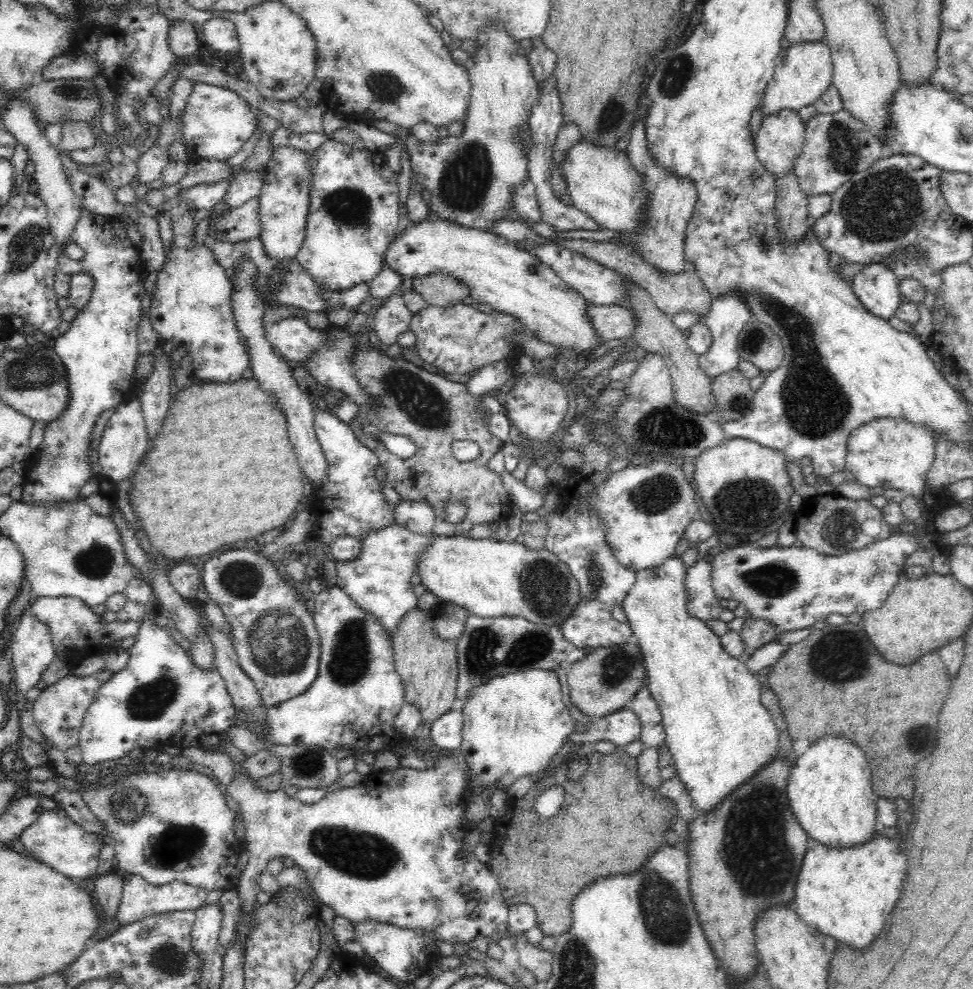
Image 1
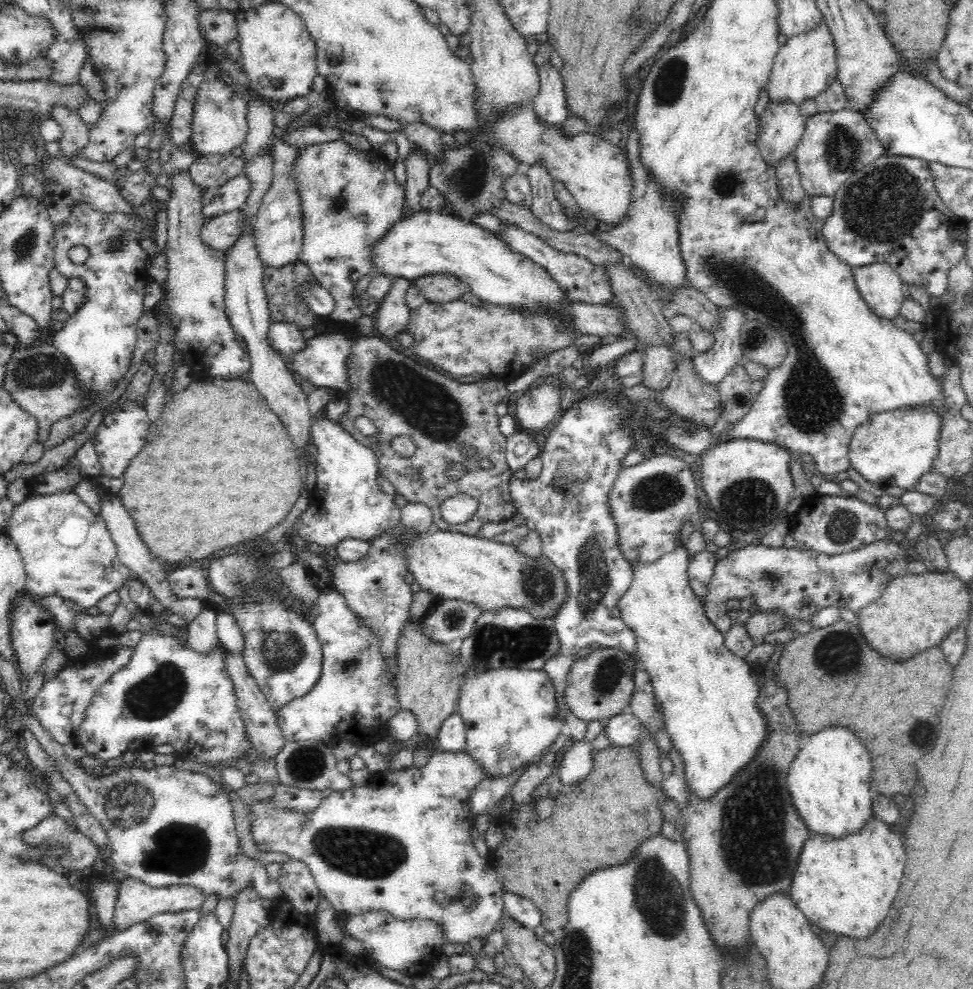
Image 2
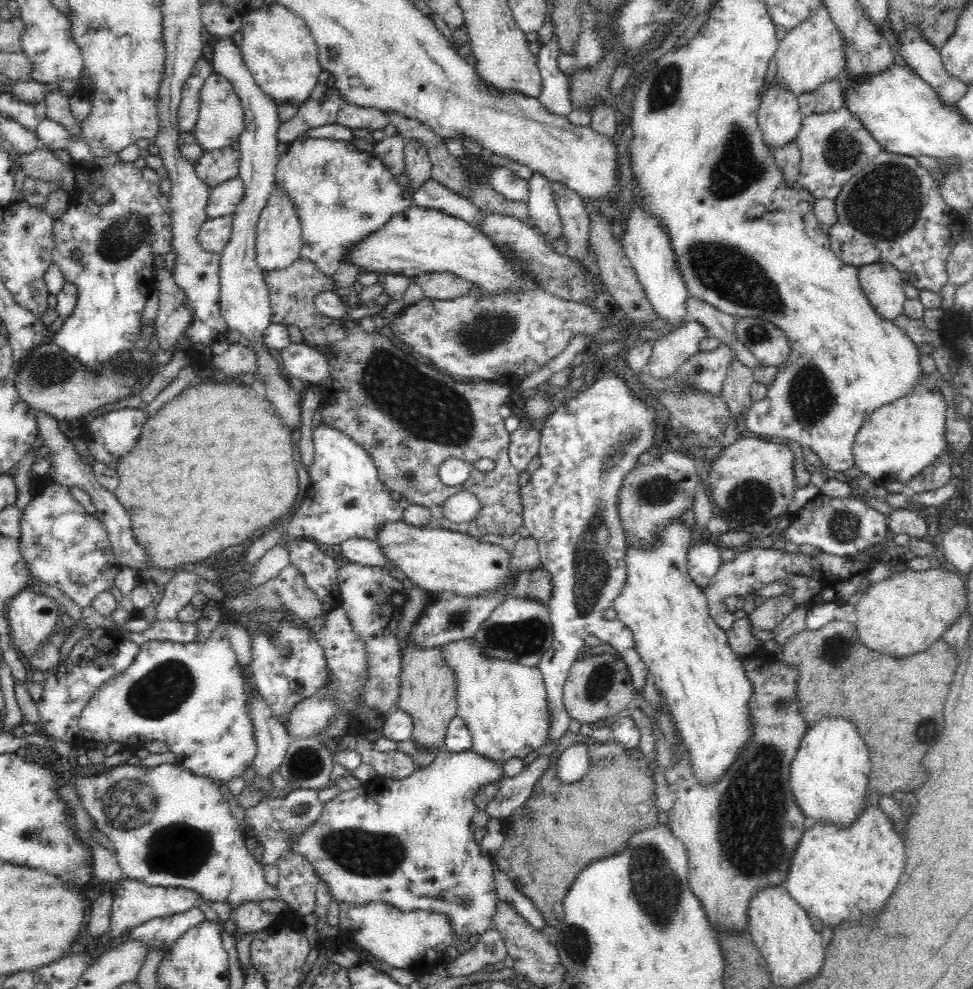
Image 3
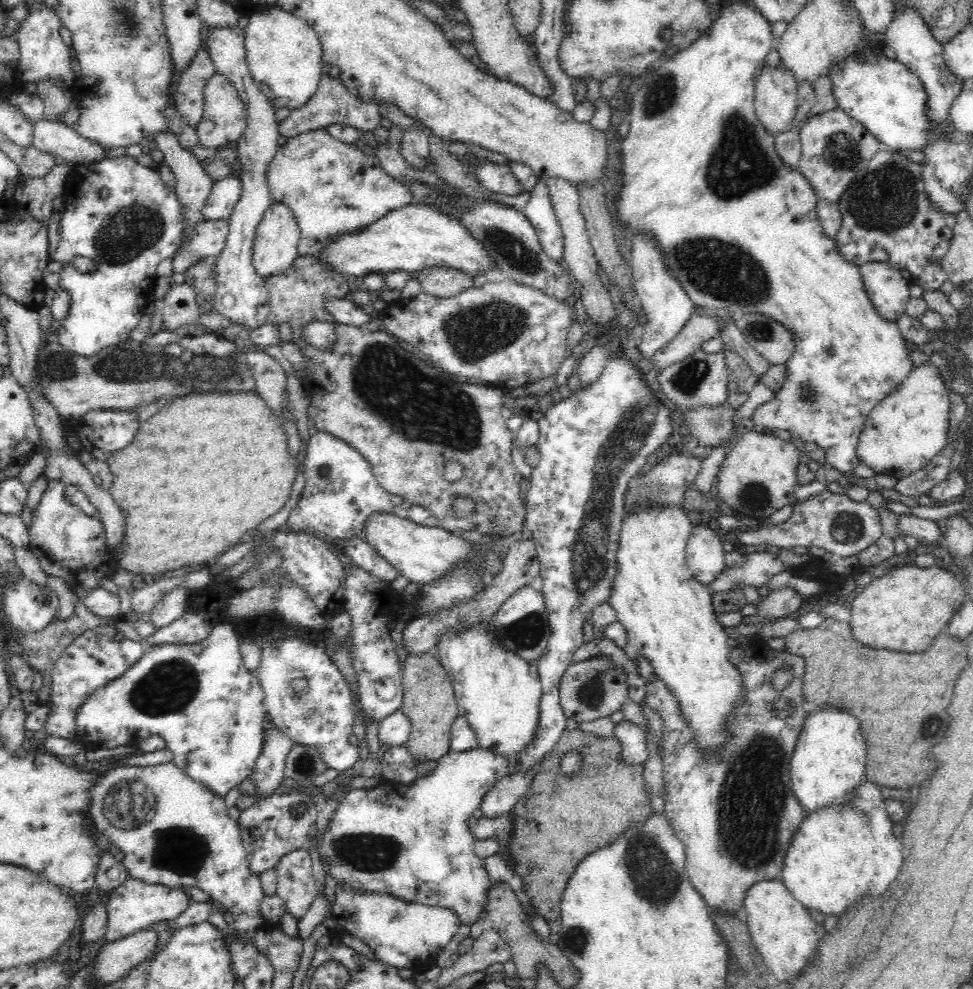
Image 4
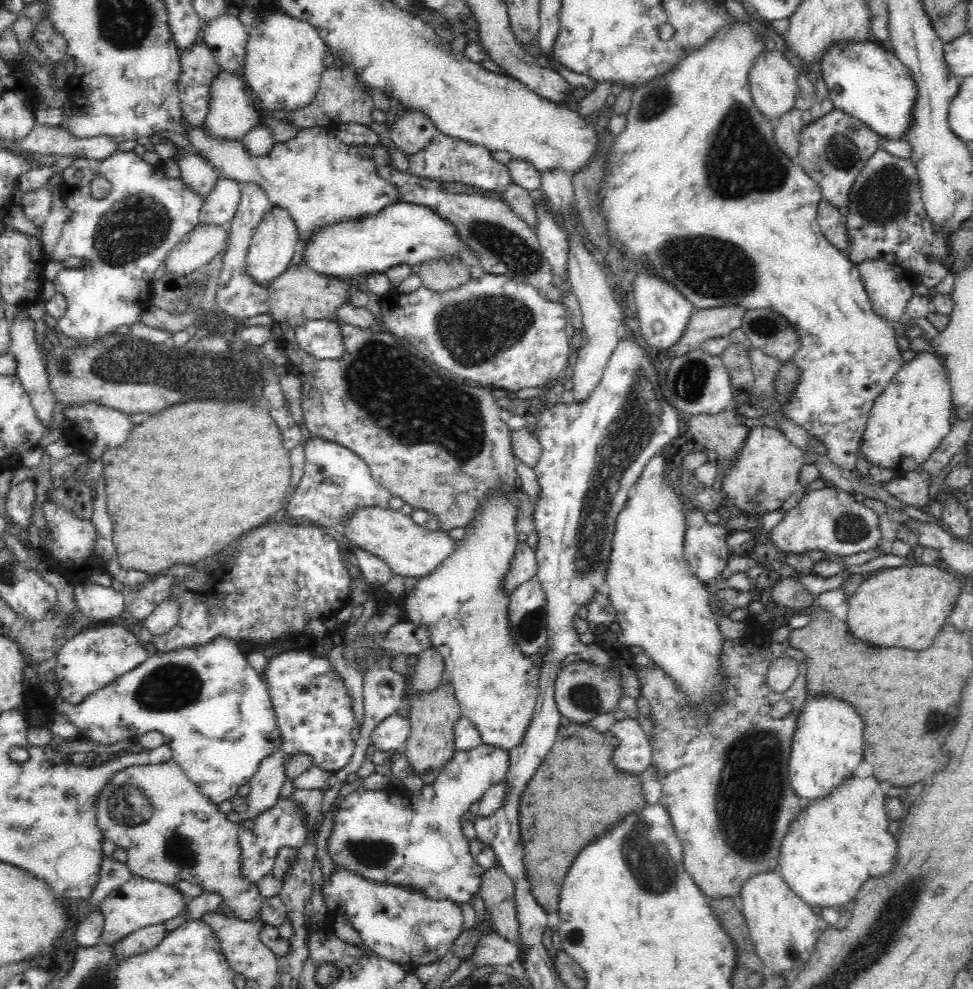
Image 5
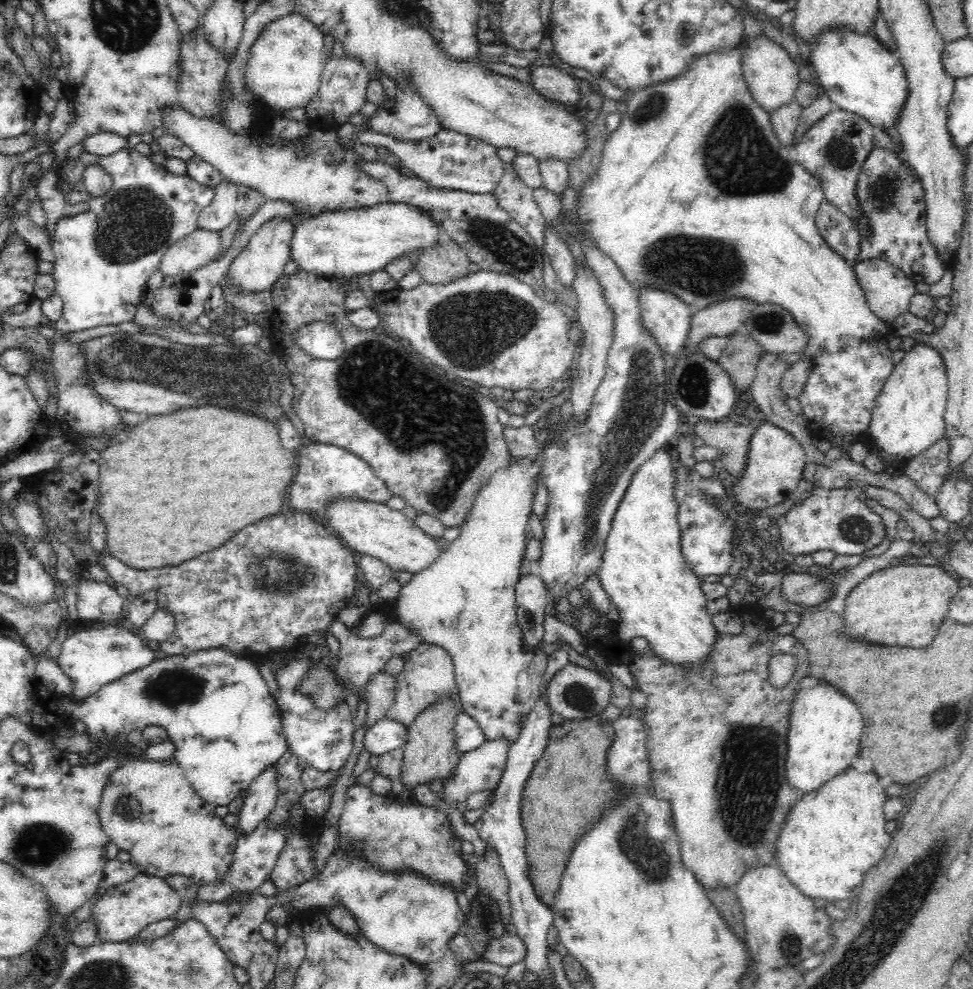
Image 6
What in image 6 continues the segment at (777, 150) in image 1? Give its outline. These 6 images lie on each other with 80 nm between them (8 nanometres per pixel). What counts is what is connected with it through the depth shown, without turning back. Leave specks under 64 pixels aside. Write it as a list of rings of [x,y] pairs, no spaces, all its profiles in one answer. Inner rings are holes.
[[[744,37],[747,49],[743,54],[742,70],[752,98],[768,114],[792,102],[799,82],[798,66],[778,44],[766,37]]]

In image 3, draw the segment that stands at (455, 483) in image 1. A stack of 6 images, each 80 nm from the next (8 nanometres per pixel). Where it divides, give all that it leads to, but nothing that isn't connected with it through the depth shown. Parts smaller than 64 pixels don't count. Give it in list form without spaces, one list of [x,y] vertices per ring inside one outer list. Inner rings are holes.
[[[300,257],[295,260],[290,266],[283,268],[282,270],[264,271],[264,280],[266,286],[268,287],[269,302],[271,304],[271,322],[276,324],[286,324],[292,326],[296,329],[298,333],[303,334],[303,342],[308,346],[315,346],[316,348],[321,348],[321,350],[327,350],[329,352],[329,363],[331,364],[329,377],[319,384],[320,390],[322,391],[323,400],[321,402],[321,407],[317,412],[317,422],[323,422],[324,424],[330,425],[332,428],[337,428],[340,432],[346,433],[346,436],[355,440],[362,448],[366,449],[366,452],[370,453],[370,457],[374,461],[377,468],[377,475],[381,482],[389,490],[396,490],[400,496],[406,498],[410,504],[420,504],[429,508],[431,510],[431,518],[434,524],[438,524],[442,529],[448,529],[454,532],[461,532],[462,534],[474,534],[478,539],[486,538],[487,534],[500,534],[504,538],[512,536],[512,534],[517,533],[516,530],[523,525],[522,520],[522,503],[520,502],[520,493],[518,493],[518,474],[519,470],[512,466],[508,455],[508,442],[509,432],[505,429],[504,422],[505,418],[502,418],[498,413],[498,408],[502,404],[509,403],[510,396],[512,394],[511,388],[506,385],[498,384],[496,382],[488,380],[478,380],[473,382],[478,382],[478,384],[462,384],[460,382],[454,382],[448,374],[440,372],[438,369],[434,368],[427,361],[424,361],[418,356],[415,356],[411,352],[402,351],[402,349],[396,347],[393,341],[390,341],[388,337],[384,337],[379,333],[366,333],[363,328],[358,324],[358,322],[352,320],[346,320],[345,322],[341,319],[331,319],[322,314],[319,314],[314,307],[314,294],[318,294],[320,290],[332,291],[332,279],[322,275],[312,261]],[[448,458],[458,458],[464,460],[464,462],[469,462],[472,464],[480,458],[490,458],[494,461],[495,468],[489,472],[479,471],[478,469],[472,470],[470,476],[462,483],[456,486],[446,486],[439,477],[440,465]],[[470,491],[472,494],[478,497],[482,508],[478,514],[478,517],[474,518],[471,522],[465,522],[462,524],[454,524],[450,520],[445,519],[442,514],[442,504],[450,498],[453,494],[458,494],[458,492]]]

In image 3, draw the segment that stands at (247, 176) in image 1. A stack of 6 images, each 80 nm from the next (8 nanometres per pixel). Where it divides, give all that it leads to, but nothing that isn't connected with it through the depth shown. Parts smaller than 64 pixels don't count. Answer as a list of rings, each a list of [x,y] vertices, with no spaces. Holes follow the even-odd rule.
[[[240,176],[226,180],[226,182],[211,188],[205,209],[207,218],[212,219],[233,214],[238,204],[244,199],[245,194],[246,189],[244,189],[244,182]]]

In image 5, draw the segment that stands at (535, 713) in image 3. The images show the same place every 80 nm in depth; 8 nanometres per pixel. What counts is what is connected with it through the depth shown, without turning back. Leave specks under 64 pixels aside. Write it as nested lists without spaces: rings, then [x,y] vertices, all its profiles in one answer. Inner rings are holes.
[[[494,493],[478,510],[478,514],[474,522],[466,528],[466,537],[459,542],[457,550],[440,564],[436,570],[428,576],[423,576],[418,579],[415,587],[408,591],[408,598],[406,598],[404,604],[404,610],[406,610],[406,620],[408,622],[414,622],[416,624],[425,624],[429,628],[431,636],[431,647],[442,656],[442,661],[445,667],[446,678],[449,680],[453,687],[456,701],[460,707],[461,715],[470,720],[470,723],[475,725],[477,732],[479,733],[481,744],[491,747],[500,748],[503,751],[509,753],[514,750],[526,737],[526,732],[534,720],[534,709],[539,696],[539,675],[541,667],[543,666],[543,656],[538,654],[534,658],[530,658],[522,654],[518,645],[512,641],[512,635],[510,635],[510,627],[508,627],[508,619],[506,619],[506,604],[508,604],[508,596],[504,595],[500,588],[502,588],[502,578],[504,574],[508,572],[508,564],[512,560],[512,554],[514,554],[514,548],[516,548],[516,515],[518,514],[518,505],[516,504],[515,496],[500,497],[498,493]]]

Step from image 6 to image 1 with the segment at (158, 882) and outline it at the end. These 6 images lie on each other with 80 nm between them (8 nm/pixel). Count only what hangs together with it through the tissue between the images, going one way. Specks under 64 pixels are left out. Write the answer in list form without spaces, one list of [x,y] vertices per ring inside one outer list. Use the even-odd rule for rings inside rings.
[[[126,875],[123,882],[123,897],[117,910],[117,919],[123,927],[144,920],[147,916],[166,911],[195,911],[205,905],[209,891],[180,881],[172,881],[162,886],[150,884],[138,875]]]

